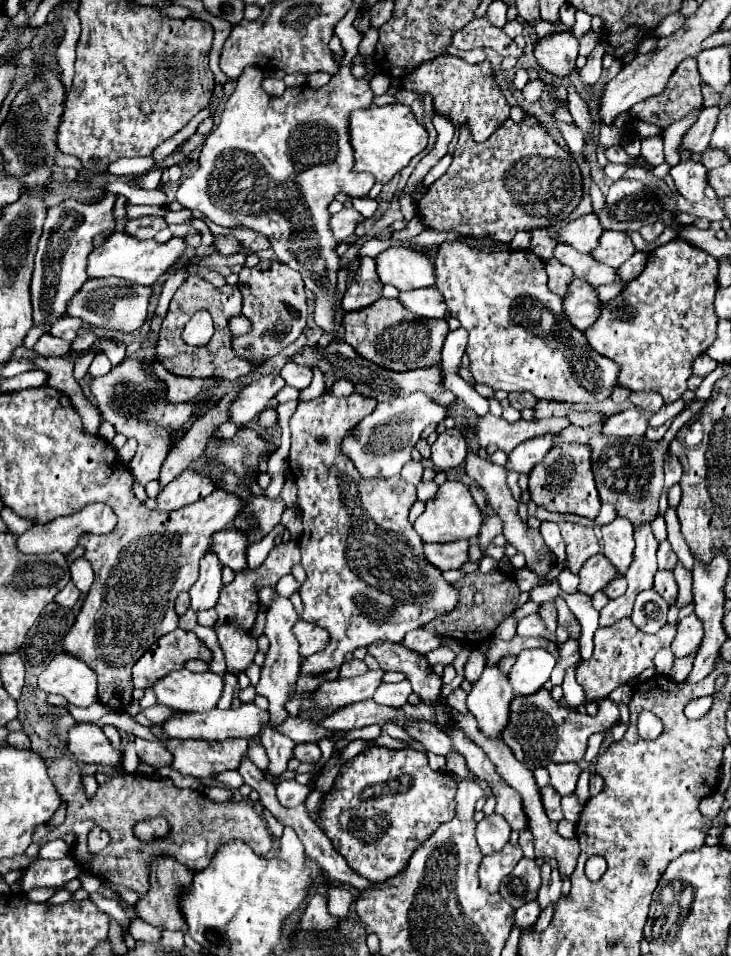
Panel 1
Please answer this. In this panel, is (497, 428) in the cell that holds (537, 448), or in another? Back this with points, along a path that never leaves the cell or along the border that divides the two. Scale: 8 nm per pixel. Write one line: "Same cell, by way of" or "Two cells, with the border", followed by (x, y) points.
Two cells, with the border (508, 454), (518, 447), (520, 443), (524, 443), (524, 441), (529, 441), (545, 434), (558, 435)

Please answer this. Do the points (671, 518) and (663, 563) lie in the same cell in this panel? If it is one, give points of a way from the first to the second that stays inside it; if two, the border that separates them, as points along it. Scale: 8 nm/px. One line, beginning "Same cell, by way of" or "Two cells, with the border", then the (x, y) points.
Two cells, with the border (667, 540), (670, 542), (670, 545), (672, 546), (674, 553), (676, 553), (676, 555), (678, 556), (679, 562)

